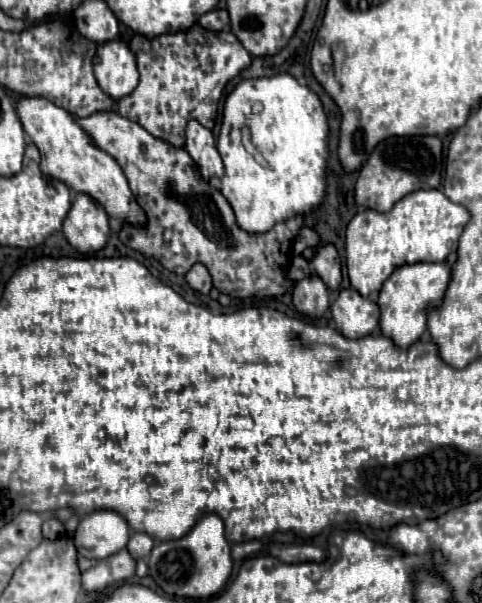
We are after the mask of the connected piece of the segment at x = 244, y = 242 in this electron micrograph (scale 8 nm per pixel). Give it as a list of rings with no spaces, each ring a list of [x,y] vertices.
[[[117,111],[75,117],[75,121],[85,129],[93,145],[119,163],[133,195],[147,213],[145,227],[125,225],[121,229],[119,239],[127,247],[157,259],[165,269],[177,275],[185,275],[195,263],[203,263],[213,277],[213,285],[229,297],[263,299],[287,293],[293,283],[287,277],[289,249],[303,227],[303,217],[277,223],[267,233],[249,235],[239,229],[227,199],[201,177],[185,149],[177,149],[153,137],[141,125],[121,117]]]

